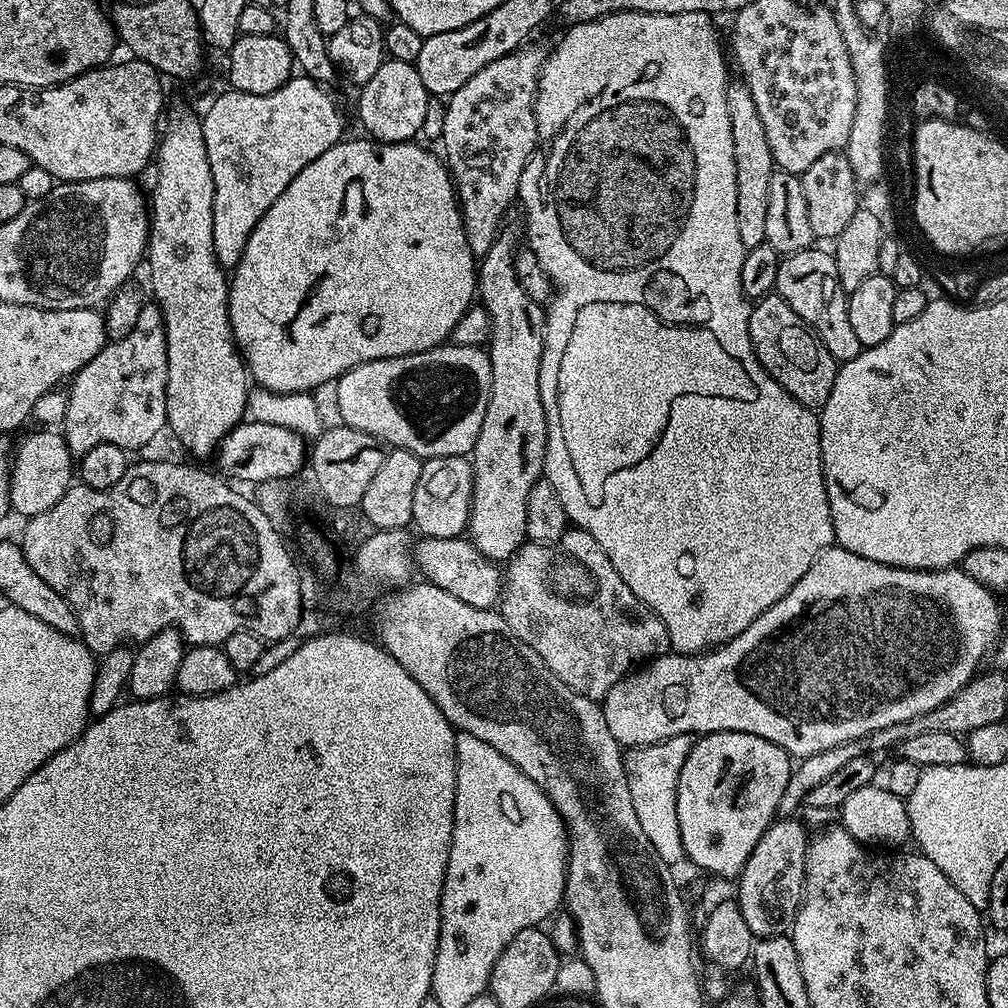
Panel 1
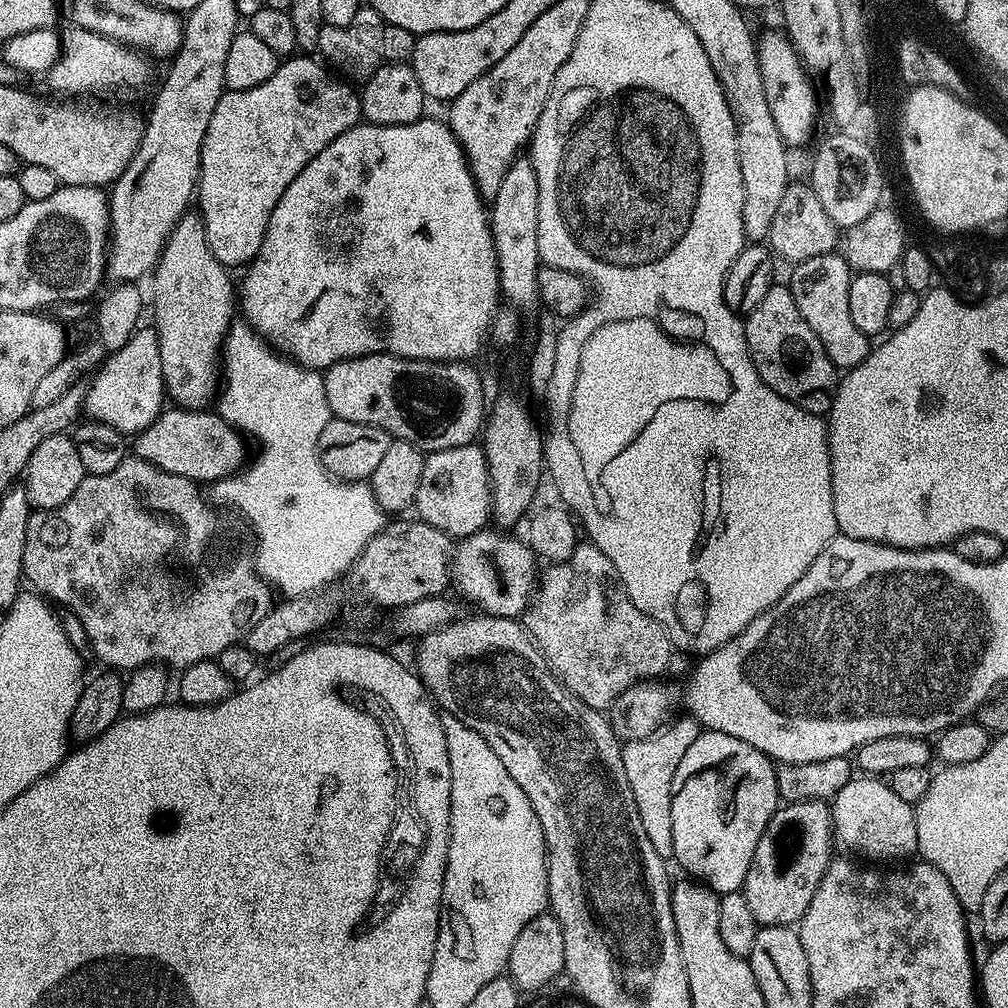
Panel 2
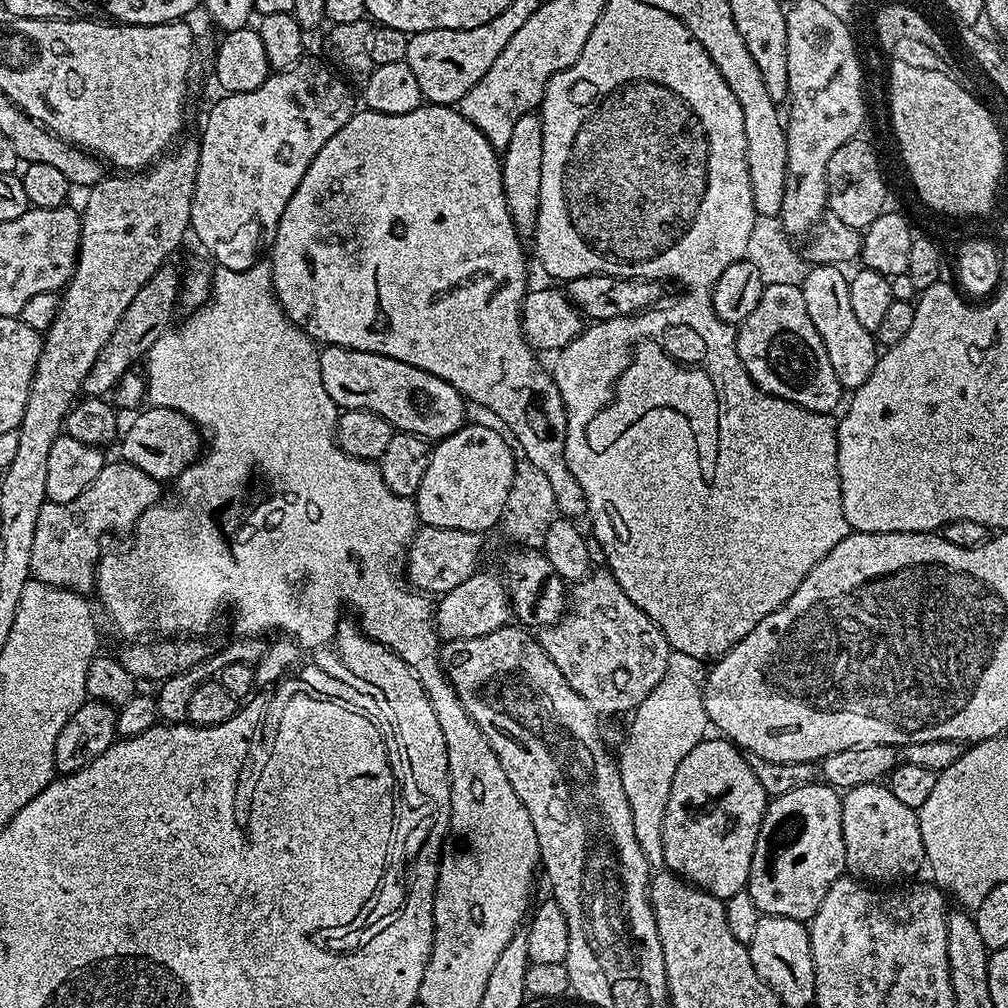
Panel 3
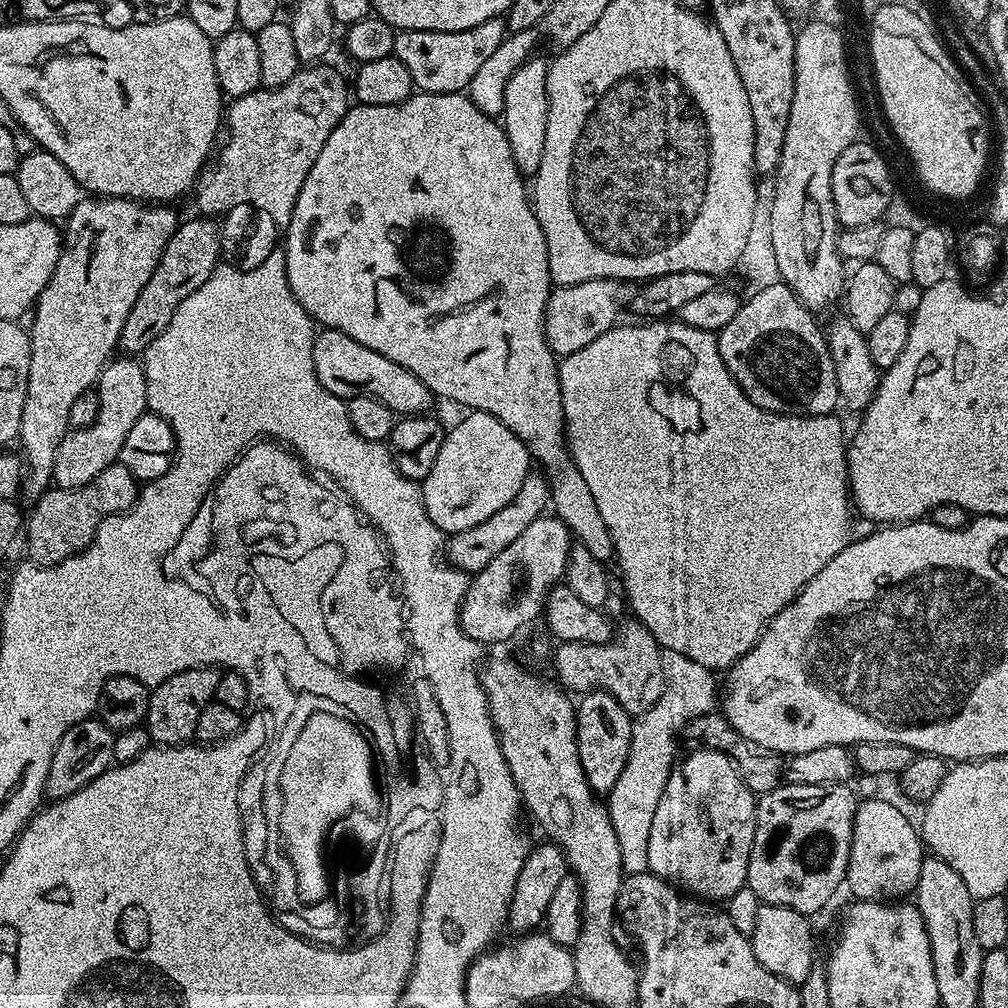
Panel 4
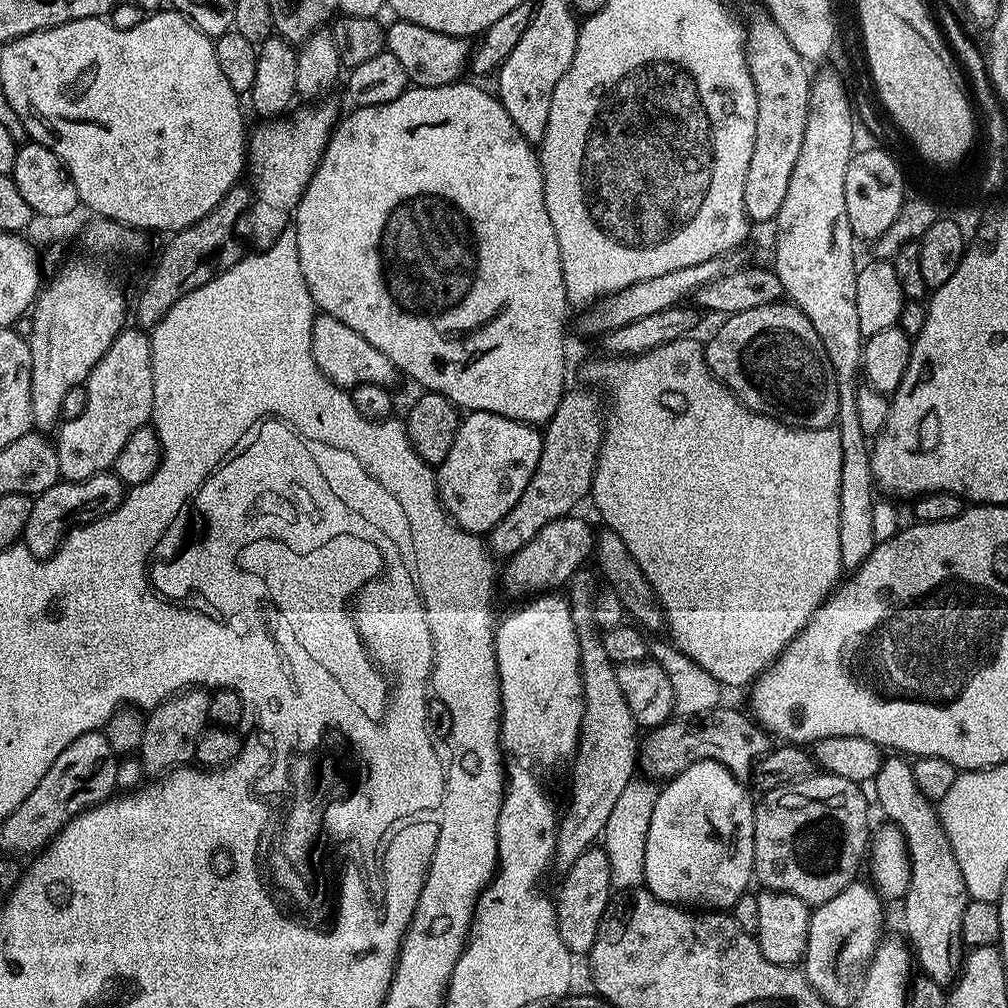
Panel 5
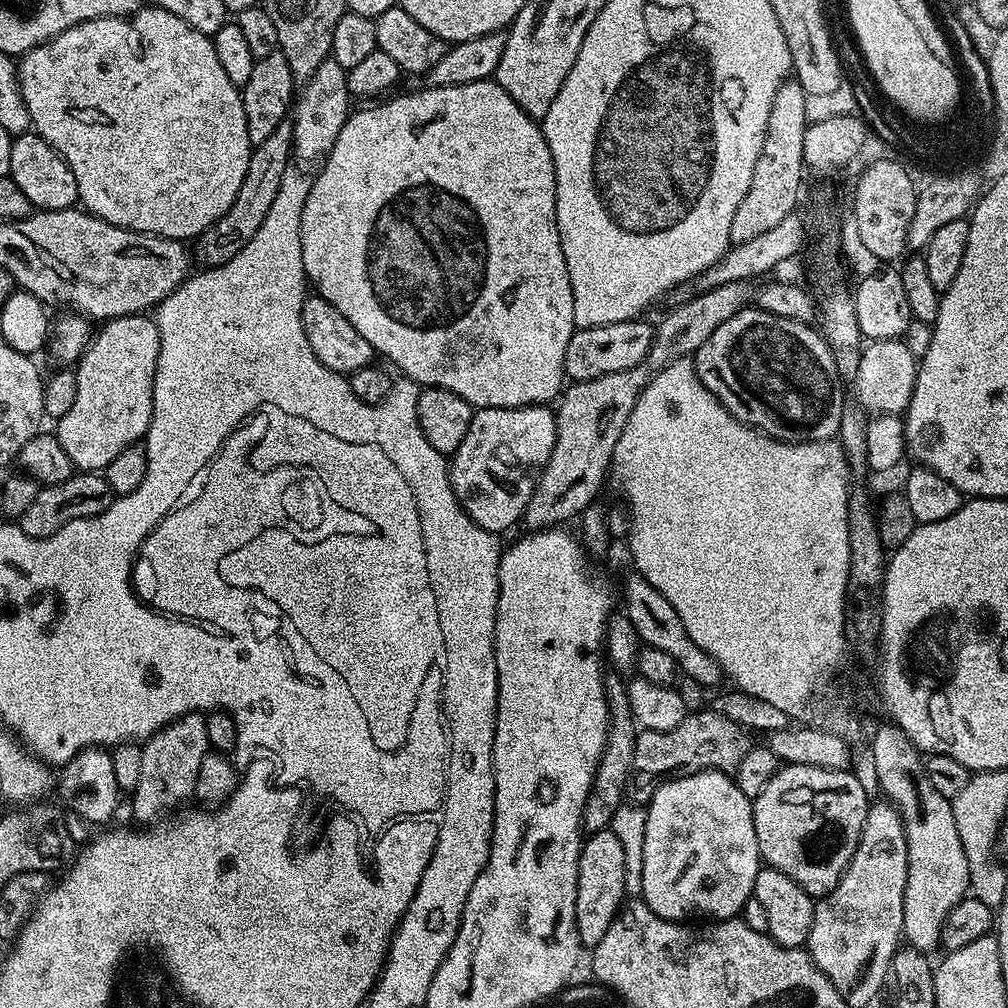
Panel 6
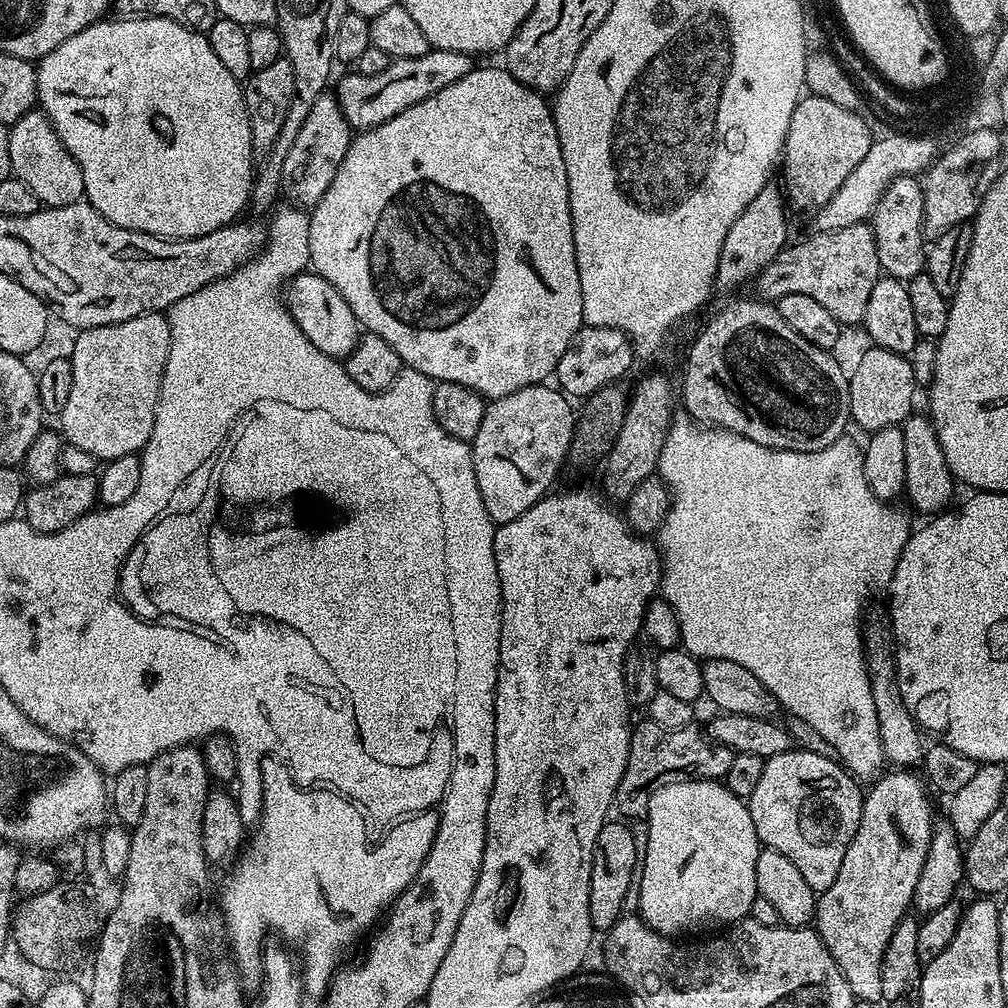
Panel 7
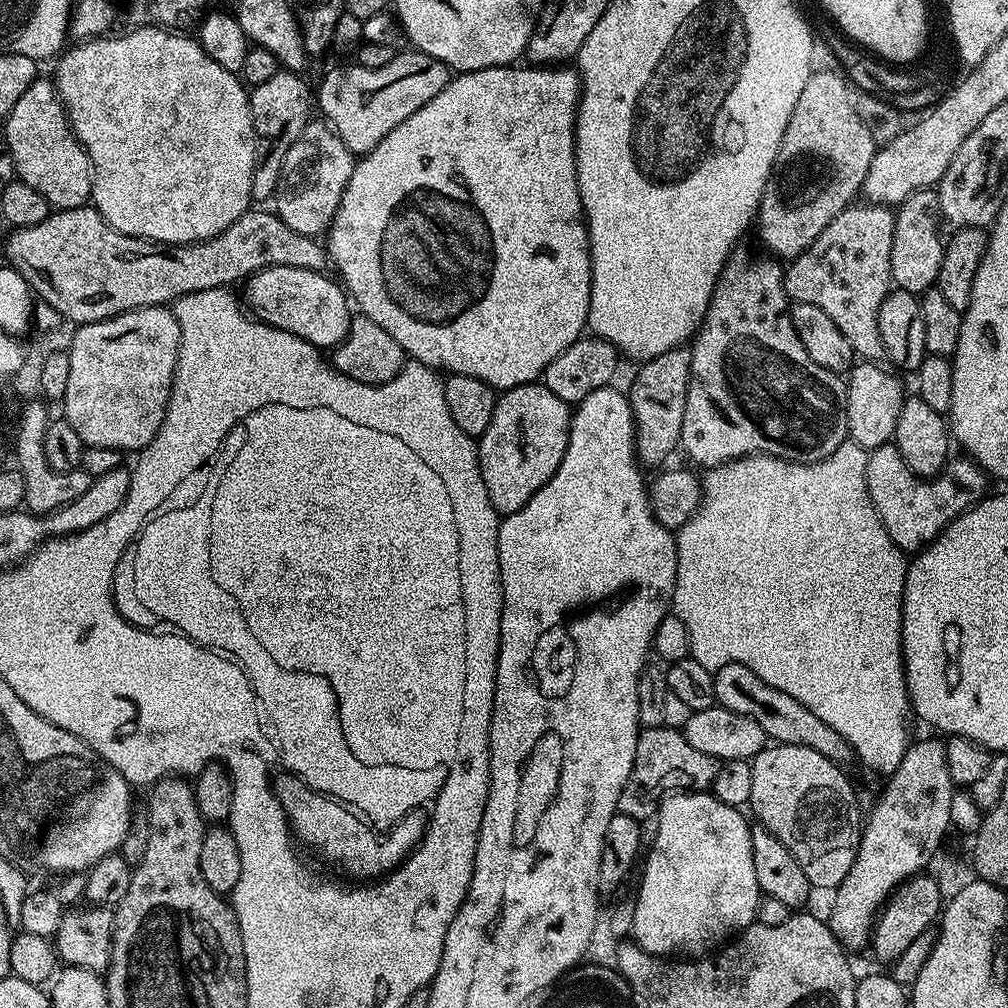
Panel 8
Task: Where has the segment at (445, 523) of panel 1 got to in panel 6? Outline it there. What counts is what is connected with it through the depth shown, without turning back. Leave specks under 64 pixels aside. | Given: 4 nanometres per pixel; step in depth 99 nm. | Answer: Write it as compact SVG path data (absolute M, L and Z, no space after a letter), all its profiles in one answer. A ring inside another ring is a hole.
M527 404L521 408L477 408L473 411L472 421L470 422L470 430L466 430L466 438L462 438L462 446L458 446L458 450L452 453L450 457L450 482L452 489L456 495L456 501L462 506L462 510L466 510L466 514L475 524L482 526L482 530L487 532L495 532L504 534L507 528L512 528L515 524L521 523L527 503L530 502L531 495L536 489L536 482L543 472L546 462L550 458L550 454L554 450L554 442L556 441L556 413L551 407L543 404Z

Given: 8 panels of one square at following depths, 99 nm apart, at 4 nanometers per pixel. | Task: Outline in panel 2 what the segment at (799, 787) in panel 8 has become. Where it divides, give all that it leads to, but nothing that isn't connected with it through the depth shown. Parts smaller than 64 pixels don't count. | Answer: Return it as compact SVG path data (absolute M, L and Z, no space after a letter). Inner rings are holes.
M807 800L777 807L762 838L758 838L742 889L757 925L799 925L810 898L814 898L814 890L818 890L818 882L822 882L822 874L834 859L832 842L832 814L825 801Z

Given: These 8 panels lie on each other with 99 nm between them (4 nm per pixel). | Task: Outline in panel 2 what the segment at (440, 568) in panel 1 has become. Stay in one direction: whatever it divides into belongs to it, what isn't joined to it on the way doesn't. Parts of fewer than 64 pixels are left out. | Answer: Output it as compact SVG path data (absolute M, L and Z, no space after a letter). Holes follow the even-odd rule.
M484 527L480 532L475 532L463 537L455 545L451 561L451 583L472 604L477 604L481 613L490 616L501 616L507 620L516 620L523 617L524 611L532 603L534 589L538 584L538 557L523 539L516 536L507 536L507 531L496 530L491 532L491 527Z

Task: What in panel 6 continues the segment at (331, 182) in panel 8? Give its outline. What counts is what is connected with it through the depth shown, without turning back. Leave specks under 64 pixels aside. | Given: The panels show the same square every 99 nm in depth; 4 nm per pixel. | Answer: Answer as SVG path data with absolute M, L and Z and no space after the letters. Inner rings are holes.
M331 58L324 60L314 74L299 89L290 112L292 121L292 151L301 165L312 166L323 161L334 146L338 134L342 134L342 126L350 115L350 93L348 90L348 73L345 68Z

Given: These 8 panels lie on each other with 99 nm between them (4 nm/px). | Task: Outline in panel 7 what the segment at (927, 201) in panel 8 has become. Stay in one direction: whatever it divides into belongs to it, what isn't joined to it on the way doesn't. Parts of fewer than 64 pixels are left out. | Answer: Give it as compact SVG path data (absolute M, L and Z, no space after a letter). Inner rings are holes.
M917 177L894 178L894 182L890 182L890 186L882 194L876 211L870 217L870 223L883 275L907 282L925 271L924 199L922 183Z

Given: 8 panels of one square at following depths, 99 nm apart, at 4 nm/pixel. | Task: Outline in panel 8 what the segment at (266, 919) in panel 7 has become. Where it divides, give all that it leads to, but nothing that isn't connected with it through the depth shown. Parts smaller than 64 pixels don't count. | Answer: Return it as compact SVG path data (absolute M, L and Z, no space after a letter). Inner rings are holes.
M299 785L300 812L290 816L290 832L301 845L313 848L324 860L337 864L344 872L356 878L380 878L398 867L404 857L419 844L424 835L420 832L420 820L404 820L396 832L372 832L372 824L364 820L361 812L356 812L348 804L329 803L321 798L310 786Z

